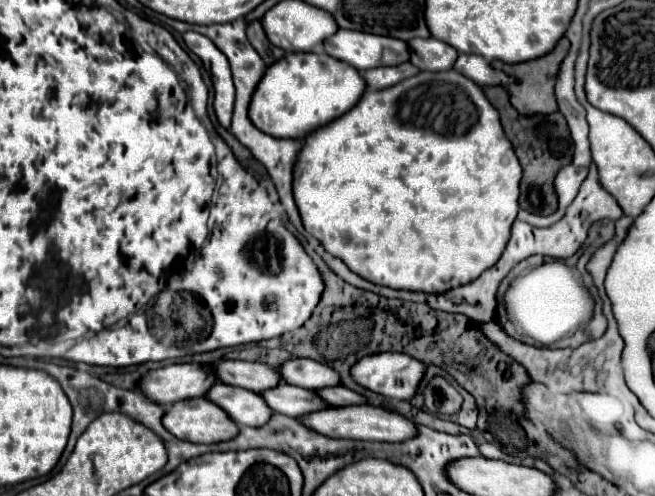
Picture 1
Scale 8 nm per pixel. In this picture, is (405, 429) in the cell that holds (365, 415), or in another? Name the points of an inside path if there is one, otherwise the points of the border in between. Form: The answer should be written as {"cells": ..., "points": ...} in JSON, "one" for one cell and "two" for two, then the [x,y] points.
{"cells":"one","points":[[397,423]]}

